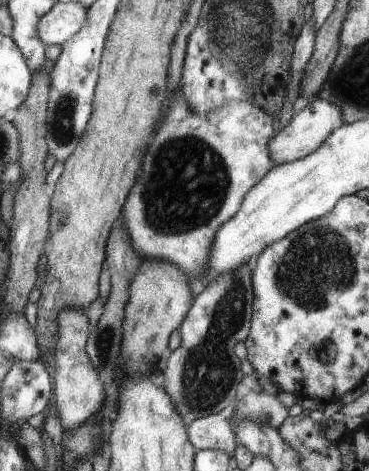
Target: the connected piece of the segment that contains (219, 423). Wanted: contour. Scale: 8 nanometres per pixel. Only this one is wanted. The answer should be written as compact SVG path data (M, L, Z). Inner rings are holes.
M222 413L195 419L188 425L188 434L197 452L221 449L233 455L236 451L236 433Z

